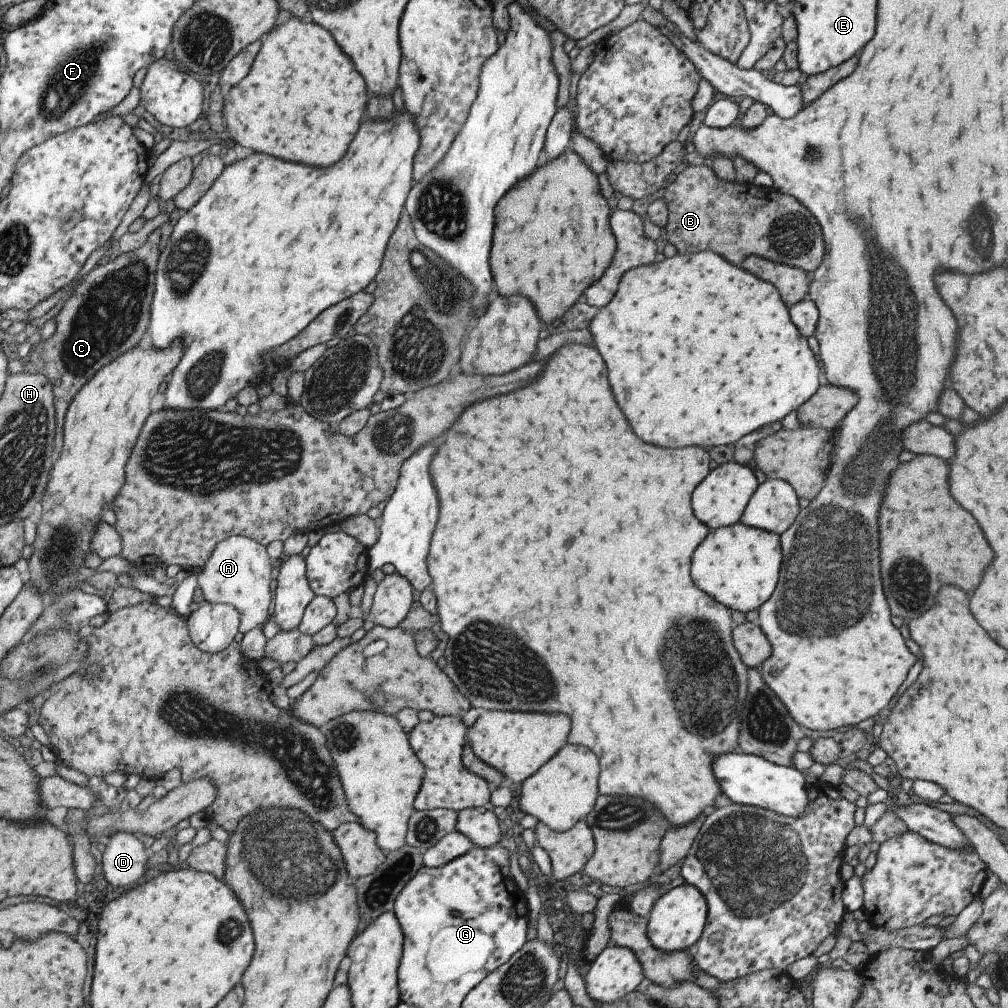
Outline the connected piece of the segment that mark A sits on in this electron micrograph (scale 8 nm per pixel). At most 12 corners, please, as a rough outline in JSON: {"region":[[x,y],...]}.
{"region":[[246,536],[221,539],[194,573],[204,601],[244,634],[269,618],[273,565]]}

